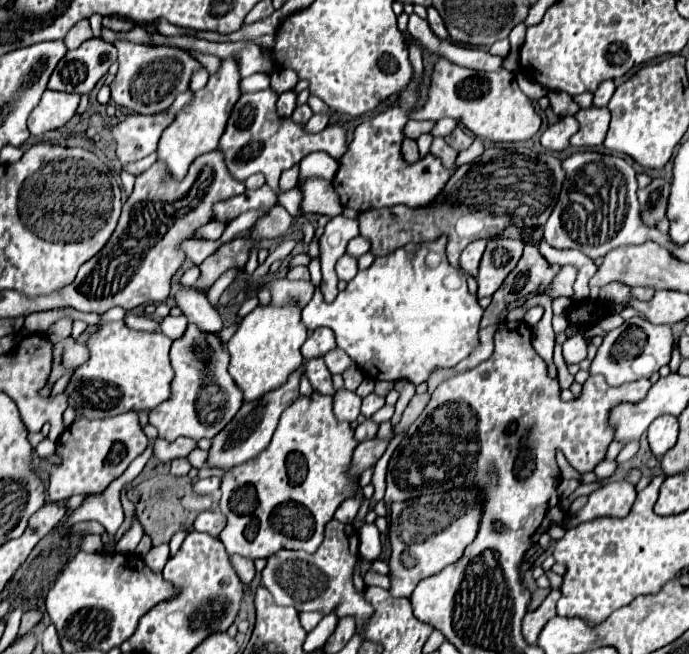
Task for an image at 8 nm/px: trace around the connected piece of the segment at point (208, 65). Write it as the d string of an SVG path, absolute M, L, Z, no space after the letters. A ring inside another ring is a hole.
M189 49L189 52L207 69L210 75L219 70L221 66L220 58L211 54L202 54L192 49Z

